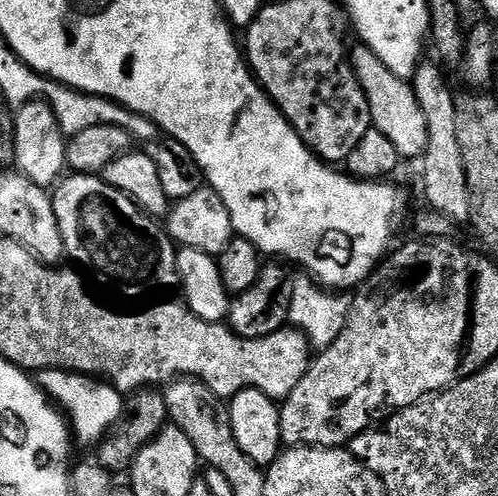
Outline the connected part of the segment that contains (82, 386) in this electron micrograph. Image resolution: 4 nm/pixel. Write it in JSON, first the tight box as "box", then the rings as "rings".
{"box":[35,371,126,444],"rings":[[[39,371],[36,372],[35,378],[42,391],[67,416],[71,424],[72,438],[78,444],[100,444],[101,440],[121,422],[126,400],[122,392],[115,390],[112,383],[98,381],[88,375],[78,375],[75,371]]]}

